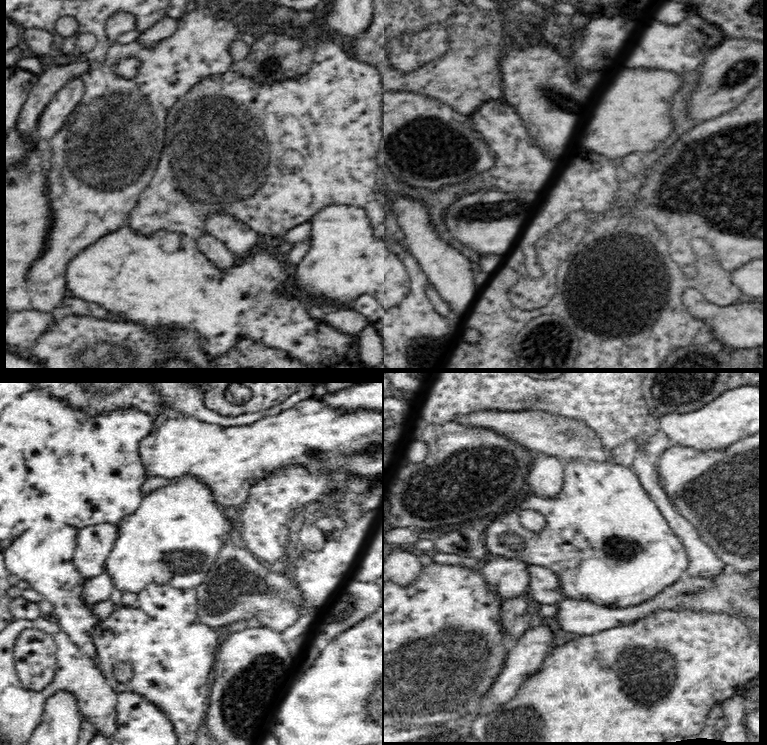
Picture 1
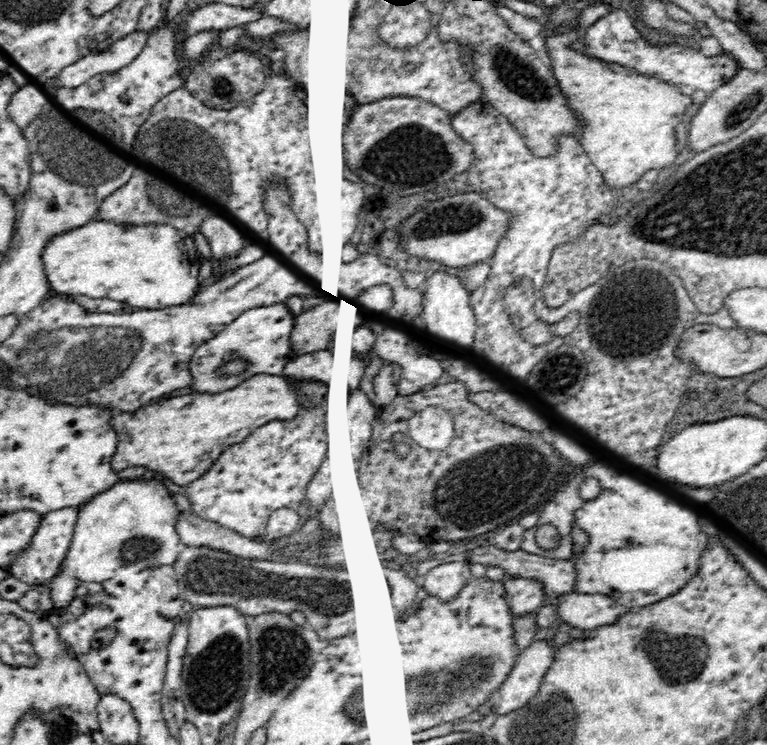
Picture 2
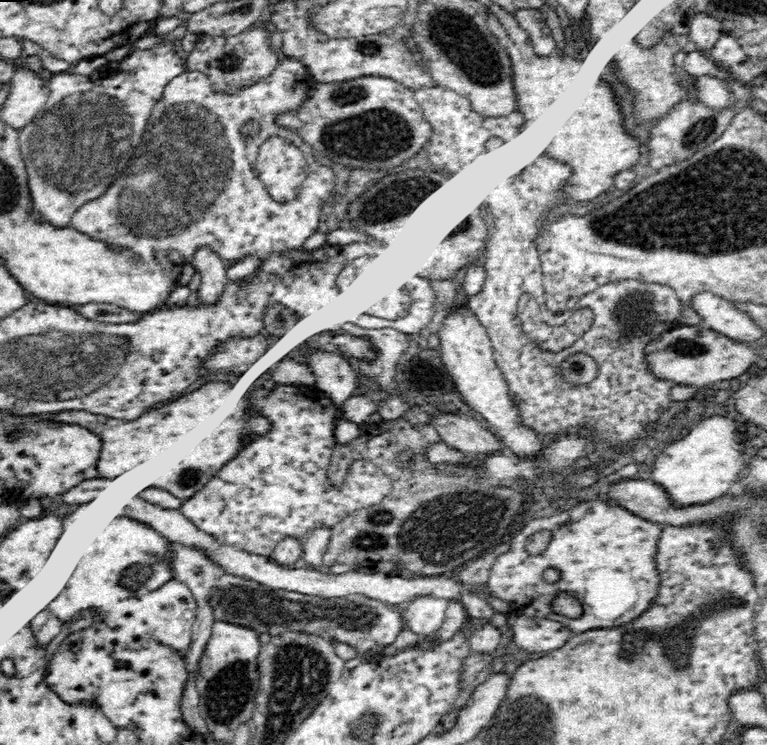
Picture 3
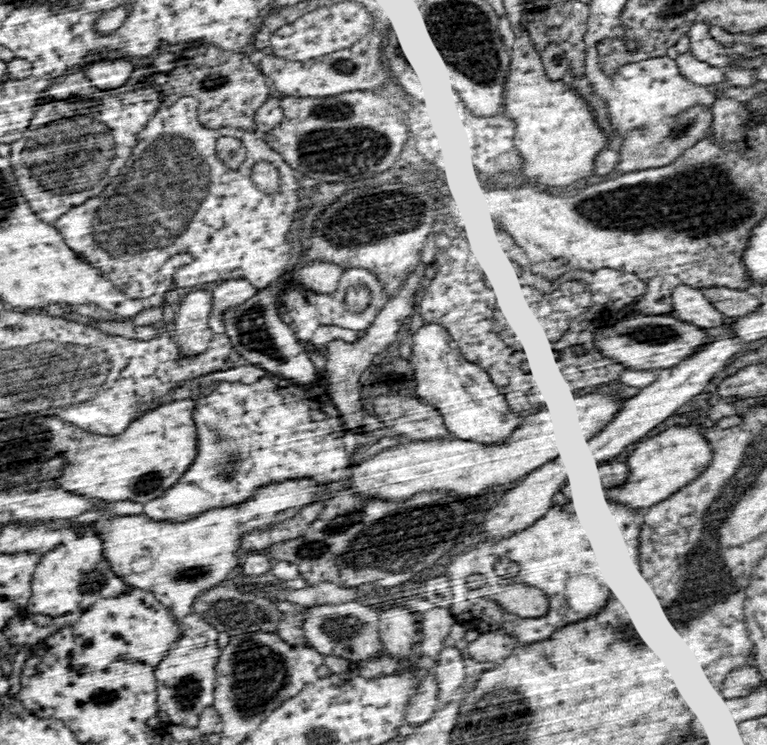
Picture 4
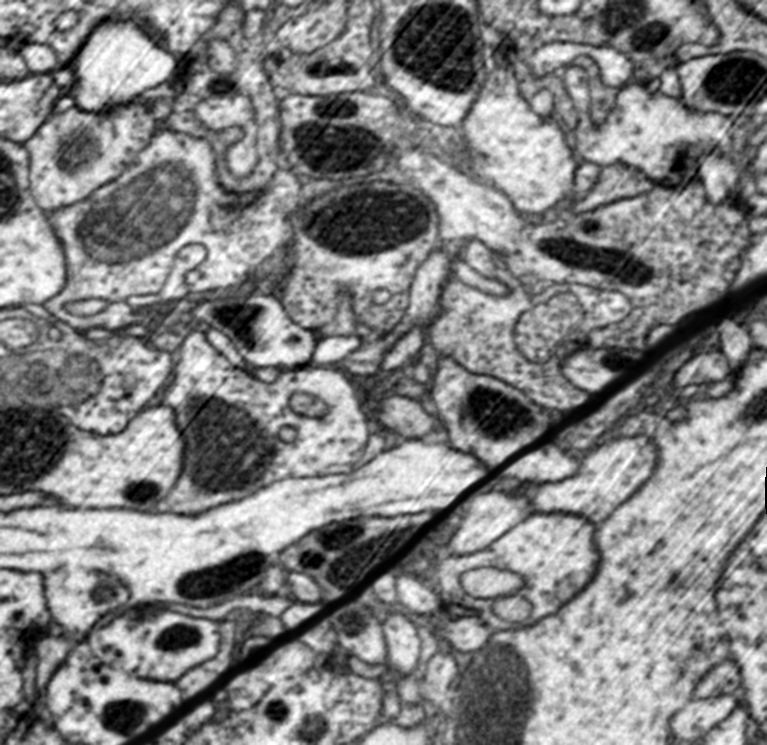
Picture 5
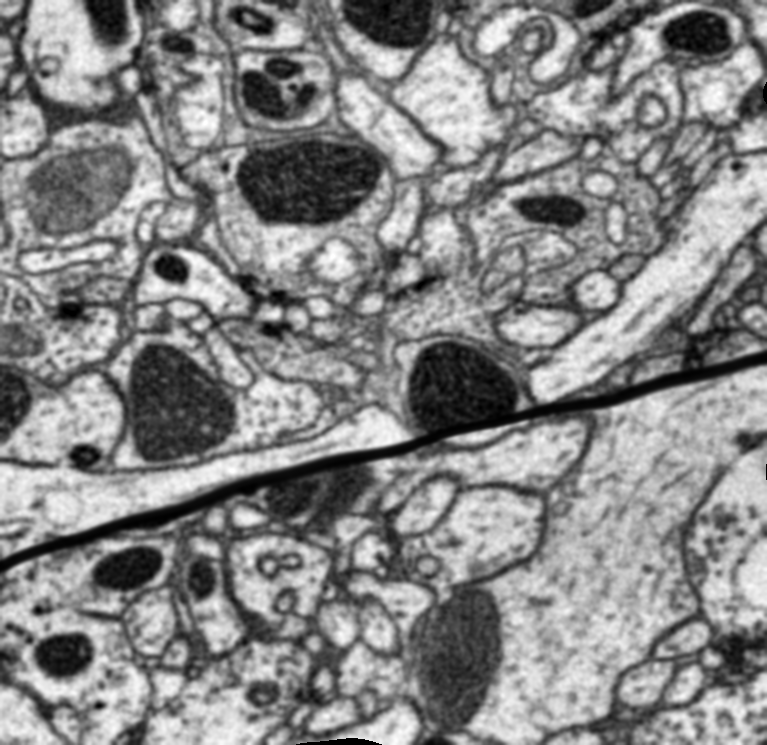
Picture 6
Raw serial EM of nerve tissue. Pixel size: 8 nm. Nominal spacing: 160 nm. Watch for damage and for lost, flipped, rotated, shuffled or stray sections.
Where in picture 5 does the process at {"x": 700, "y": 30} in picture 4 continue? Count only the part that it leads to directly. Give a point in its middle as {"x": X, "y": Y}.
{"x": 747, "y": 83}

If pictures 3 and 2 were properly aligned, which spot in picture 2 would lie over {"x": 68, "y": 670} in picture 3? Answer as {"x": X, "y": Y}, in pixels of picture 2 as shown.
{"x": 52, "y": 656}

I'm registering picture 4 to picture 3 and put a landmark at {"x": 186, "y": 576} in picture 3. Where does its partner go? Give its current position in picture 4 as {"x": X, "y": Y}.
{"x": 161, "y": 575}

